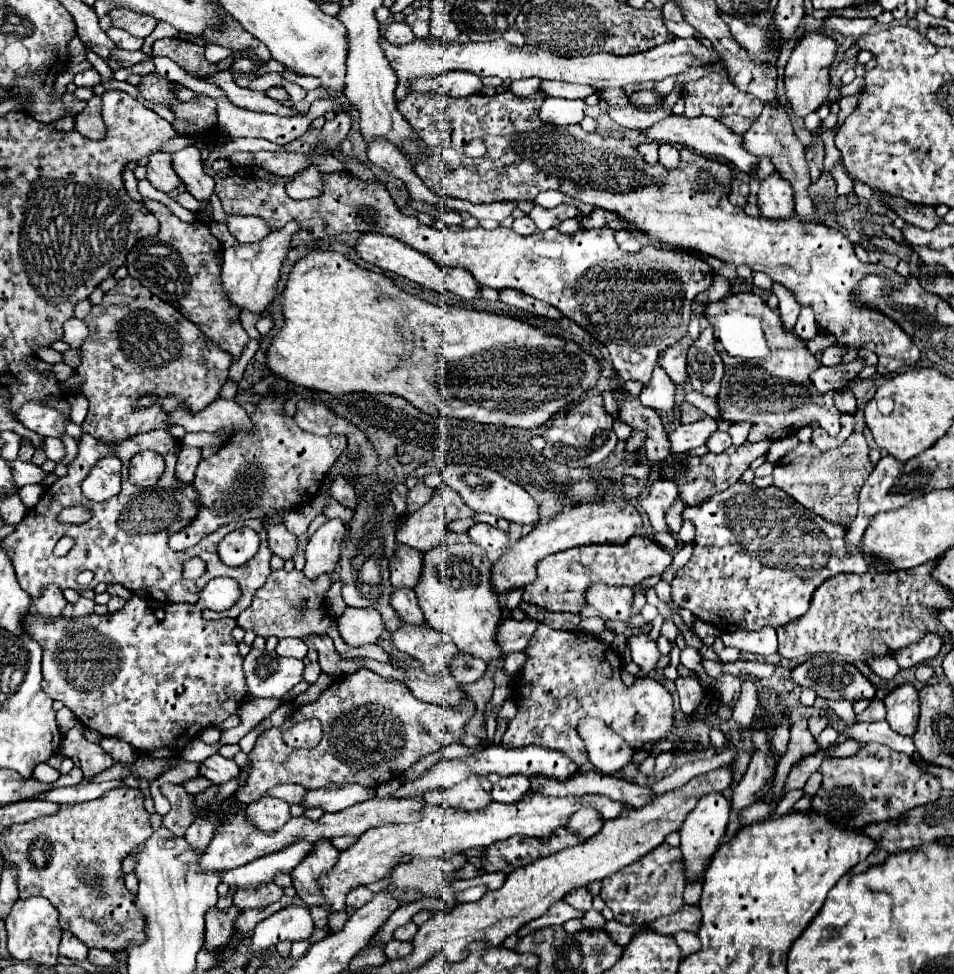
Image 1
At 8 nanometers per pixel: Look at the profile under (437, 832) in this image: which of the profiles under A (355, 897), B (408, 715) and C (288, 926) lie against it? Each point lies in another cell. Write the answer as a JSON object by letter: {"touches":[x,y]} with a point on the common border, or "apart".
{"A":{"touches":[349,891]},"B":"apart","C":{"touches":[311,916]}}

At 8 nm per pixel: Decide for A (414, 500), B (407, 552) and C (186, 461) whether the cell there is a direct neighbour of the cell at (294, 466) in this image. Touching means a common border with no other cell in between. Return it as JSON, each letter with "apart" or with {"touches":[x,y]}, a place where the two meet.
{"A":"apart","B":"apart","C":{"touches":[196,470]}}

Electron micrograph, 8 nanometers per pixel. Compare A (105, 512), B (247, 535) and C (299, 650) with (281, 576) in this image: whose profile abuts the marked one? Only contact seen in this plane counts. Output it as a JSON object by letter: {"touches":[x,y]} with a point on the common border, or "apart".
{"A":{"touches":[255,594]},"B":"apart","C":{"touches":[291,636]}}

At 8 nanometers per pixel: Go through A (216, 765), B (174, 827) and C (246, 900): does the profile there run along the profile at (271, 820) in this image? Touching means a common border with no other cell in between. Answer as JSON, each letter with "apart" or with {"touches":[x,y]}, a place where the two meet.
{"A":"apart","B":"apart","C":"apart"}

